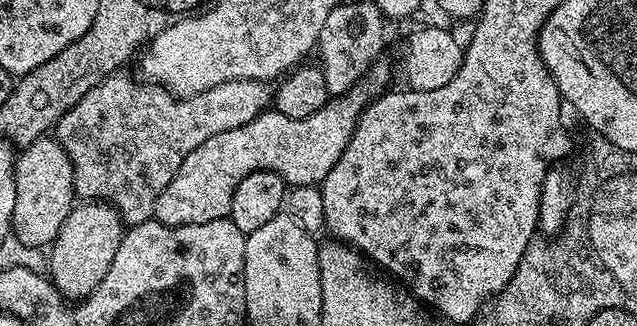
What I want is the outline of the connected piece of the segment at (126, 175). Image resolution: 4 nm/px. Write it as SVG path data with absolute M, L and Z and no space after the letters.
M126 73L112 74L88 89L88 93L84 93L84 97L80 97L64 117L60 117L52 135L64 153L68 153L68 161L72 161L75 196L82 201L110 204L118 210L126 225L146 223L154 218L160 193L168 189L168 181L176 177L176 169L184 165L184 157L188 157L192 149L204 145L204 141L208 141L208 137L216 137L216 133L228 133L228 129L246 125L272 103L271 84L260 79L237 79L216 85L199 95L176 97L165 87L122 74Z

